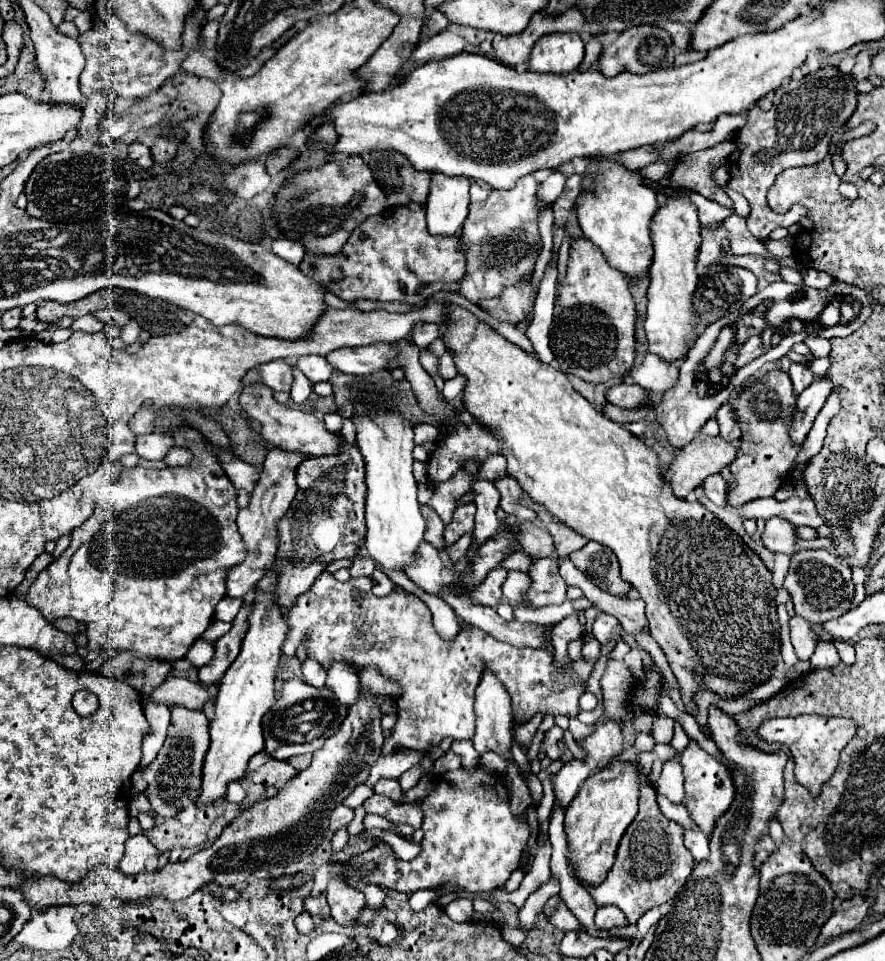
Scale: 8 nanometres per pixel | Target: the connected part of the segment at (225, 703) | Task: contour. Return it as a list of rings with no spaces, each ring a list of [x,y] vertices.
[[[271,566],[267,570],[267,574],[257,584],[255,602],[253,602],[253,610],[251,610],[251,616],[249,616],[249,630],[247,630],[247,636],[243,640],[241,652],[235,658],[235,662],[229,666],[229,670],[225,672],[225,676],[221,678],[221,684],[219,684],[219,694],[217,694],[217,700],[215,700],[215,716],[209,722],[211,744],[209,744],[209,750],[207,750],[205,760],[203,760],[201,794],[197,798],[197,804],[213,804],[219,798],[223,798],[227,794],[227,784],[235,782],[235,780],[241,780],[247,772],[249,758],[265,748],[261,720],[275,702],[273,684],[275,684],[275,672],[277,672],[277,666],[279,666],[281,646],[283,646],[285,640],[287,640],[287,620],[285,620],[285,612],[275,606],[275,568]]]

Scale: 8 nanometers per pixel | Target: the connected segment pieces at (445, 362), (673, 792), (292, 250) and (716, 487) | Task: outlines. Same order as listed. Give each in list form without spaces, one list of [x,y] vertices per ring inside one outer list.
[[[445,352],[439,358],[439,376],[443,380],[449,380],[449,378],[455,378],[457,376],[457,370],[455,370],[455,364],[453,364],[453,358],[451,358],[451,352]]]
[[[669,760],[663,764],[661,776],[655,782],[655,788],[659,794],[667,796],[673,802],[683,802],[685,800],[685,790],[683,790],[683,772],[681,764],[677,760]]]
[[[287,238],[275,240],[273,246],[271,246],[271,250],[273,250],[277,256],[281,256],[283,260],[287,260],[287,262],[291,262],[291,264],[295,264],[295,266],[299,266],[299,262],[301,262],[303,256],[305,256],[305,246],[299,244],[299,242],[291,242],[291,240],[287,240]]]
[[[711,474],[701,484],[705,496],[717,506],[727,506],[727,482],[719,474]]]

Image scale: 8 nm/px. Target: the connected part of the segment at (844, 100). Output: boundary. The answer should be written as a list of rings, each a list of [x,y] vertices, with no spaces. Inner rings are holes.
[[[821,68],[815,74],[807,74],[801,80],[791,80],[787,86],[779,88],[769,112],[763,112],[759,106],[753,106],[747,112],[747,124],[737,134],[739,150],[728,157],[731,178],[726,187],[747,198],[751,206],[747,228],[755,238],[765,240],[769,230],[773,230],[769,226],[775,212],[767,206],[767,190],[771,188],[771,182],[775,182],[775,176],[787,168],[811,166],[823,160],[827,156],[831,136],[855,112],[855,102],[855,80],[835,68]]]

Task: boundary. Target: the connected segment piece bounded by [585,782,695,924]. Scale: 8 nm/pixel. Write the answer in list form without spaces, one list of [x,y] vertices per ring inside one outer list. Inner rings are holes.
[[[641,782],[639,814],[621,838],[615,866],[599,886],[585,888],[597,906],[617,906],[623,910],[629,924],[635,924],[647,910],[673,900],[691,876],[693,866],[691,852],[683,846],[683,828],[659,812],[655,790],[647,782]]]

